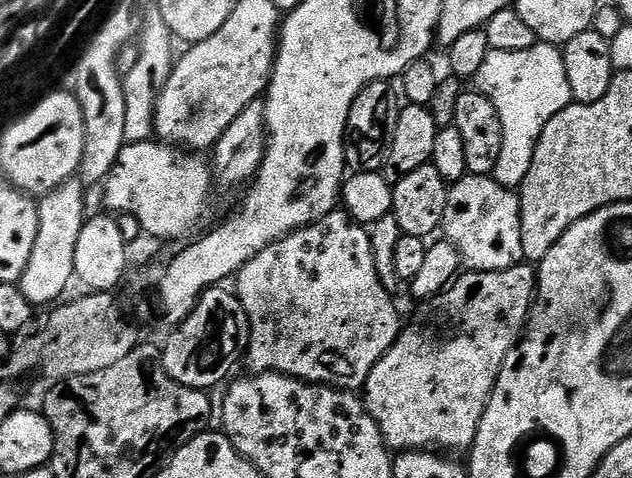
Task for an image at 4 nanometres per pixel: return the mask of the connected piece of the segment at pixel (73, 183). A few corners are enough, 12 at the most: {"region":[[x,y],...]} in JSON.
{"region":[[74,177],[37,203],[39,233],[19,284],[32,305],[74,282],[87,218]]}

